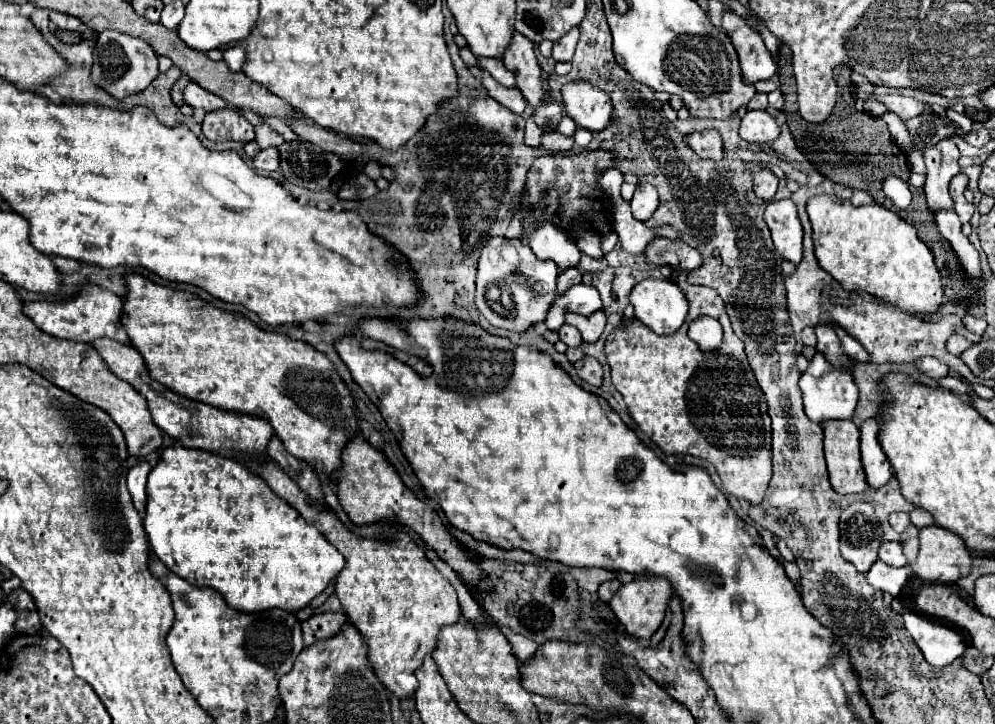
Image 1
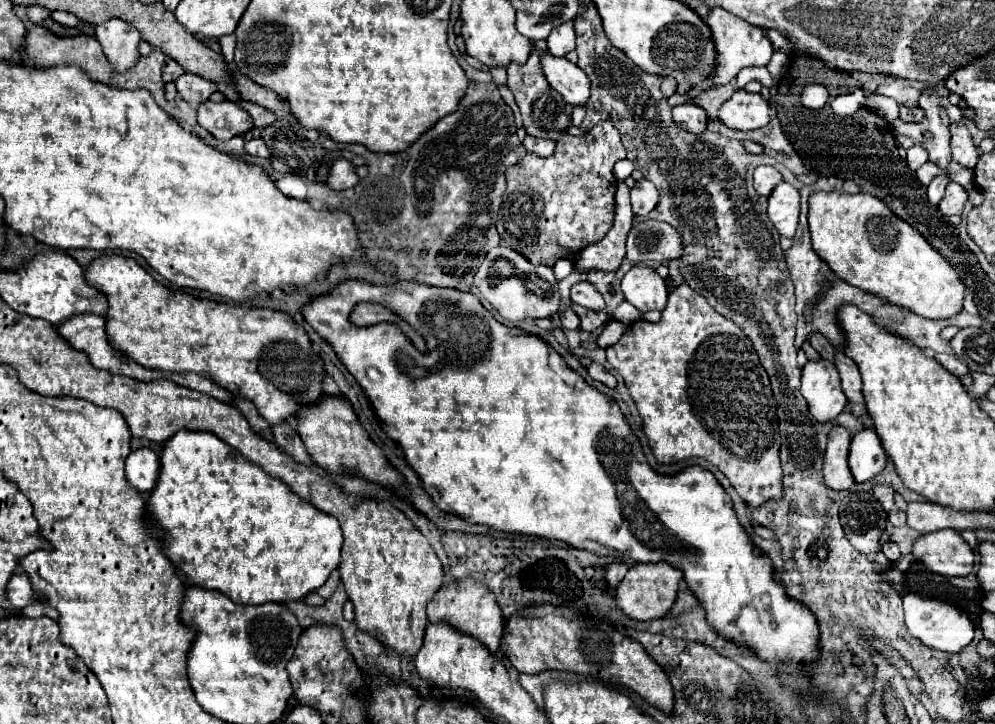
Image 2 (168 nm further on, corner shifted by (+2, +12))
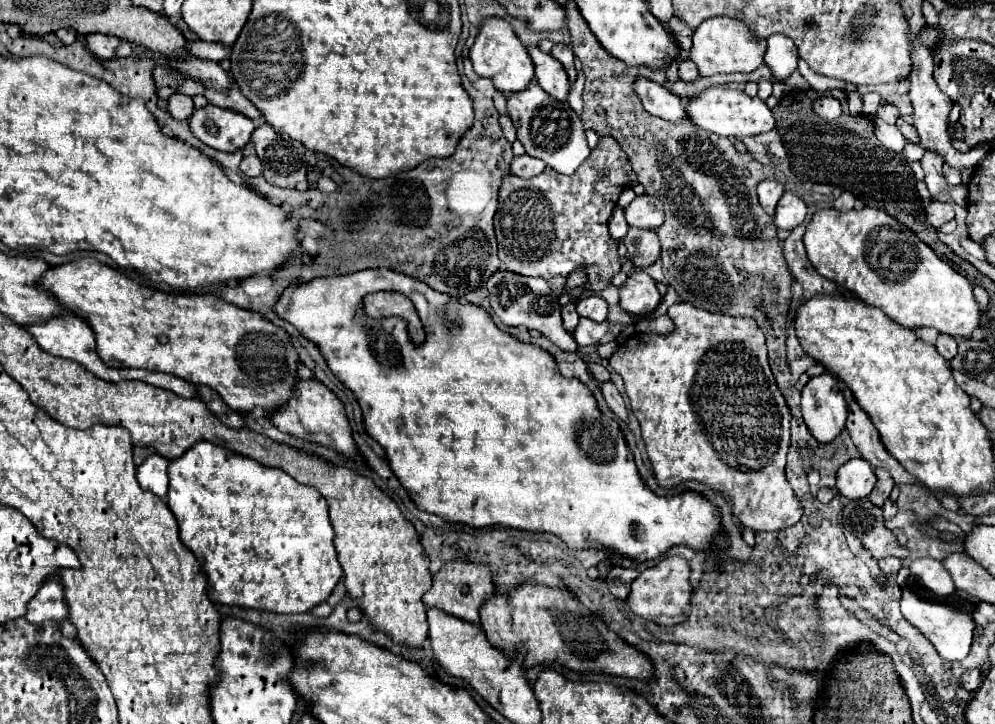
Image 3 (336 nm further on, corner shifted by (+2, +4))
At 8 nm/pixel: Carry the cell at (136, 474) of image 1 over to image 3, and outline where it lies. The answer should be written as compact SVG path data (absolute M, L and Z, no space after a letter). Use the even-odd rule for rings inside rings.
M150 455L140 467L138 467L138 483L146 489L152 491L154 495L158 495L160 499L166 497L168 493L168 459L160 457L160 455Z

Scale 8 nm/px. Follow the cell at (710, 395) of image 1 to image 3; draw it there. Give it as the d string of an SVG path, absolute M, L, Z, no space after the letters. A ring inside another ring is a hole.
M676 303L668 309L676 329L670 335L634 333L608 359L624 379L630 409L642 427L642 439L660 487L702 481L732 503L732 515L752 531L780 531L800 521L802 505L786 481L784 465L790 447L790 409L768 363L762 329L750 317L728 317Z

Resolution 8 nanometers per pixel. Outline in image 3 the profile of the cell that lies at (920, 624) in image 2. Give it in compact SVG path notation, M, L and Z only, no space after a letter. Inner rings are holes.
M908 589L902 591L900 609L902 609L902 615L934 645L934 649L940 653L940 657L944 657L948 661L962 661L968 655L970 645L972 645L972 635L976 629L976 623L970 613L958 611L958 609L952 609L952 607L946 607L940 603L924 601L924 599L912 595L912 591L908 591Z

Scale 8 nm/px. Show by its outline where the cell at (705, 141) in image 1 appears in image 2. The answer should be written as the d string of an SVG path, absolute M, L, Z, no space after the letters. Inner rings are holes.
M684 103L672 109L672 117L676 121L676 125L680 125L680 129L688 129L688 133L702 133L708 125L708 115L702 107L692 105L692 103Z

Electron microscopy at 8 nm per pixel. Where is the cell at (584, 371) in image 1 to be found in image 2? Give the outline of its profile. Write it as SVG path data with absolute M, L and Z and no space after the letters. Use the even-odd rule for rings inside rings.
M590 363L590 367L588 367L588 375L590 375L592 379L596 379L596 381L608 385L608 387L616 387L616 379L614 379L614 375L612 375L606 367L602 367L602 365L598 365L598 363Z

